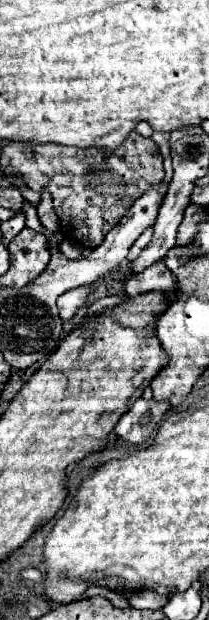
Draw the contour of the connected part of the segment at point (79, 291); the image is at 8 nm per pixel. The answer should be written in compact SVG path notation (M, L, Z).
M80 286L80 288L72 288L68 292L64 292L64 296L58 298L58 316L68 322L74 318L74 314L86 304L88 298L88 288Z

